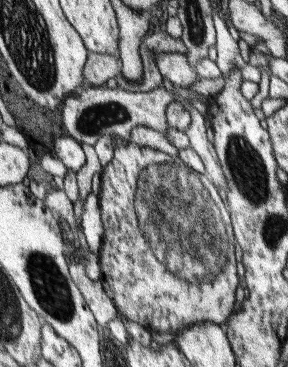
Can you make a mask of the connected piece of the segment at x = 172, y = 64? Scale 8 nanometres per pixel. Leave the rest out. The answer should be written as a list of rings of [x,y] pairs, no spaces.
[[[163,53],[155,55],[155,65],[161,75],[165,75],[173,85],[179,87],[191,87],[195,81],[199,81],[199,75],[191,67],[185,55],[181,53]]]

